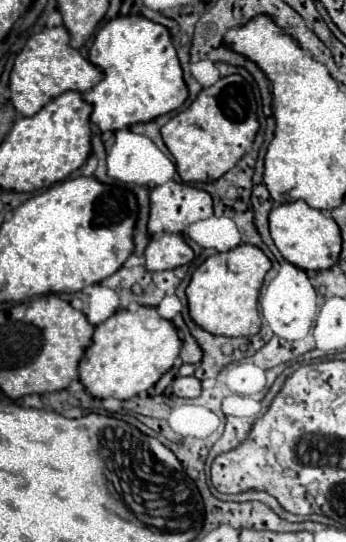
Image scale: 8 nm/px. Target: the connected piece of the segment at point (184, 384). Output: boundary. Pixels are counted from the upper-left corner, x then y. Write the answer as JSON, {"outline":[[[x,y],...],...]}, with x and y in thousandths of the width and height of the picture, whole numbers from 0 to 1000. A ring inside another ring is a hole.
{"outline":[[[509,694],[503,705],[497,705],[497,727],[503,731],[520,731],[520,734],[566,734],[578,723],[584,723],[578,701],[561,697],[561,694],[543,694],[543,697]]]}

